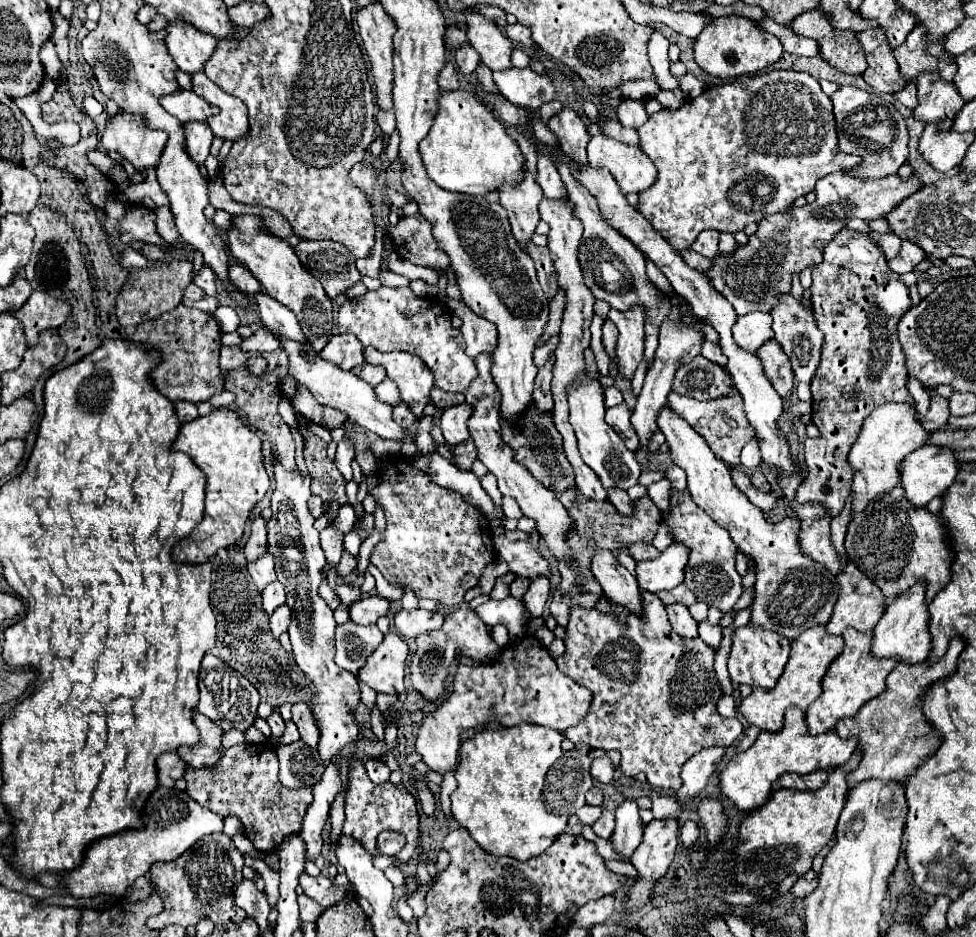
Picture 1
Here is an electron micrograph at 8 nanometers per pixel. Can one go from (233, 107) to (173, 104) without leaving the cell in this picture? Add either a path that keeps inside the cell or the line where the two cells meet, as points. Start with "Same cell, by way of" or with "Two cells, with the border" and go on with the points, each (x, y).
Two cells, with the border (192, 91), (219, 109), (218, 112), (215, 112), (215, 115), (206, 119), (206, 122)

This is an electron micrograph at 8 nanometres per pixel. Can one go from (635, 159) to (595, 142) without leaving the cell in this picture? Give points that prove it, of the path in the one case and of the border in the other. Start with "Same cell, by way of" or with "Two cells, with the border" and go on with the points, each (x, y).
Same cell, by way of (600, 155)

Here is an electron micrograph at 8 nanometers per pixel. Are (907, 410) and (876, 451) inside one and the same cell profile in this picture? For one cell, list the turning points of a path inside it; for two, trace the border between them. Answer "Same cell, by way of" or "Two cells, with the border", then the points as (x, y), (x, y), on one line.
Same cell, by way of (897, 440)

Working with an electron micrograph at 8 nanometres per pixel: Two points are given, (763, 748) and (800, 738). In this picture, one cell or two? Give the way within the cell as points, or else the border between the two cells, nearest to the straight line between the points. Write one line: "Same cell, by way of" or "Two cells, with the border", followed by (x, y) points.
Same cell, by way of (792, 754)

